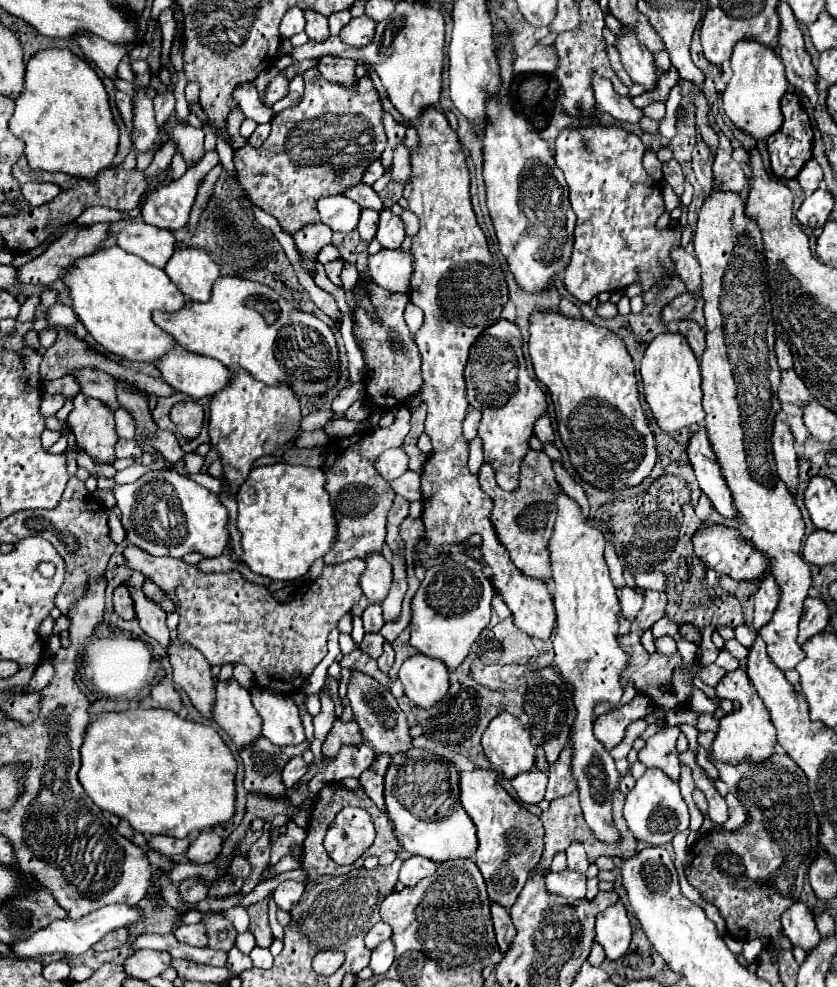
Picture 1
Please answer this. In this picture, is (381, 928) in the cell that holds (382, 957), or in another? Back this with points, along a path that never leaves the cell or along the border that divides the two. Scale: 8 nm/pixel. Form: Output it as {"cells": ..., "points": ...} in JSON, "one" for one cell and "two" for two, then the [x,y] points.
{"cells":"two","points":[[372,950],[376,949],[383,941],[386,941],[387,939],[391,938]]}

